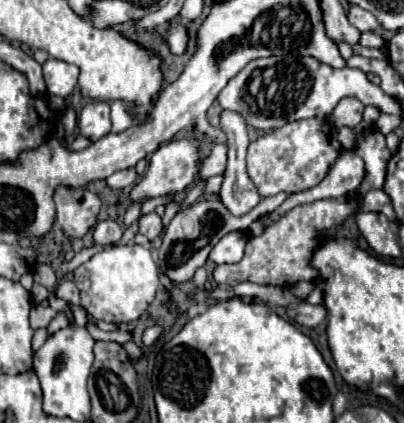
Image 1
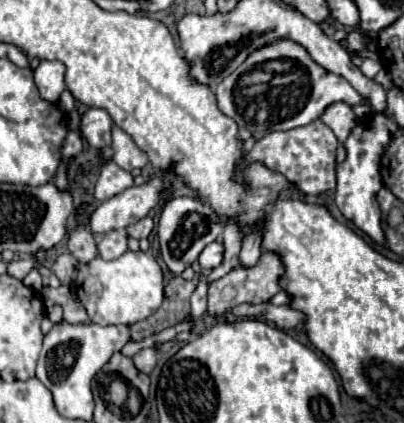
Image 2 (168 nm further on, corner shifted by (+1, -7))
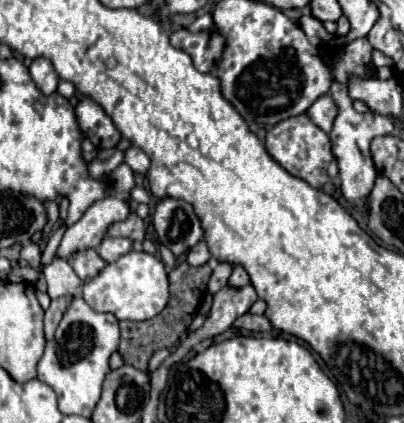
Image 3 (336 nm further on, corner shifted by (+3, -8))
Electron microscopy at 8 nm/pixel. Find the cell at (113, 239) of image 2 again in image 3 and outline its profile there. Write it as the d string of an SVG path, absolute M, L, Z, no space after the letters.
M103 238L97 252L105 262L115 262L119 256L127 254L131 246L133 246L133 240L129 238Z

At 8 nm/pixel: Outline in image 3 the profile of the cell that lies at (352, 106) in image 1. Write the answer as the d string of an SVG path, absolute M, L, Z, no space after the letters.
M329 94L319 96L311 108L307 110L307 116L313 120L313 124L317 124L323 132L329 132L329 128L333 126L333 120L337 116L337 108L333 104L333 98Z

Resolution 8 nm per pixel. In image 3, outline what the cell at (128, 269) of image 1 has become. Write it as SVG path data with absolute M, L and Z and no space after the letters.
M127 252L117 262L107 264L93 280L83 284L83 300L97 312L111 312L119 320L149 320L169 302L169 280L163 260L147 252Z

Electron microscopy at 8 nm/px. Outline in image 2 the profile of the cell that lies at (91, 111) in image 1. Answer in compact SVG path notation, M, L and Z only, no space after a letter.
M89 109L81 117L81 131L93 149L103 149L111 145L111 125L113 121L103 109Z

